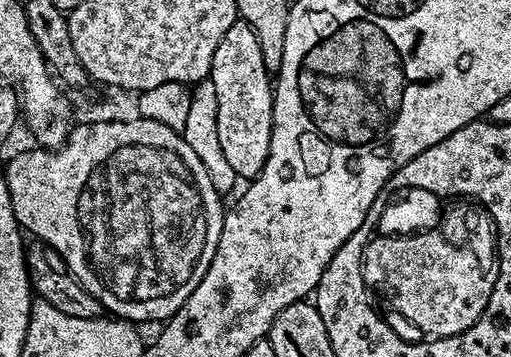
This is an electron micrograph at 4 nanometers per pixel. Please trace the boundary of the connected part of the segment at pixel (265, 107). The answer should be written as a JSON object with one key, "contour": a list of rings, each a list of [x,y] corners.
{"contour":[[[238,20],[227,28],[227,36],[215,48],[209,78],[215,84],[215,100],[219,100],[219,144],[227,164],[235,168],[238,179],[252,180],[263,172],[271,148],[273,127],[273,88],[271,72],[263,64],[263,48],[255,40],[255,32],[247,23]]]}

